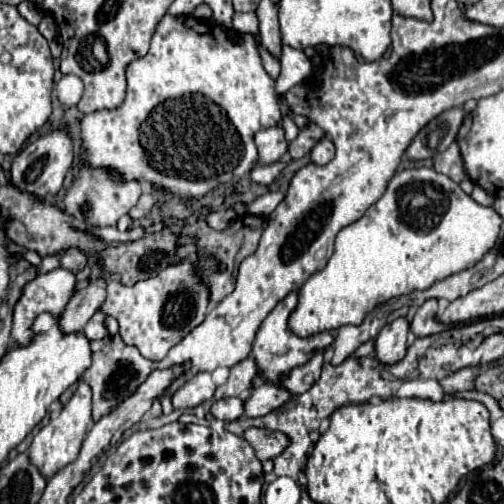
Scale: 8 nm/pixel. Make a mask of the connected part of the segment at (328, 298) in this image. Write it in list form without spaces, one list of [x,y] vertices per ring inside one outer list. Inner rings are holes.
[[[428,167],[404,169],[388,181],[384,195],[368,207],[362,219],[336,235],[334,255],[328,265],[300,287],[298,305],[288,319],[288,329],[298,337],[310,337],[322,331],[338,331],[342,325],[360,325],[372,309],[388,299],[408,295],[416,289],[428,289],[436,281],[478,263],[494,247],[500,223],[502,219],[492,207],[476,203],[448,175]]]

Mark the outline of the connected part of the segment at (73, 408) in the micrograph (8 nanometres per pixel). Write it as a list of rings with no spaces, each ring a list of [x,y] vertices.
[[[80,381],[76,393],[72,395],[72,399],[64,405],[64,409],[60,411],[60,415],[56,419],[52,419],[48,425],[44,425],[32,439],[32,445],[28,449],[28,457],[32,459],[32,465],[38,467],[38,471],[44,475],[44,479],[50,479],[52,475],[56,475],[62,467],[66,467],[68,463],[72,463],[82,447],[82,441],[88,433],[88,429],[92,427],[92,403],[90,403],[90,387]]]

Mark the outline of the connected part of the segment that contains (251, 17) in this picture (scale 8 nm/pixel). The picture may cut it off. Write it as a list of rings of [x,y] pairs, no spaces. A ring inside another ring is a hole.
[[[234,13],[232,25],[234,25],[234,29],[238,29],[240,33],[258,35],[258,19],[256,19],[254,13]]]

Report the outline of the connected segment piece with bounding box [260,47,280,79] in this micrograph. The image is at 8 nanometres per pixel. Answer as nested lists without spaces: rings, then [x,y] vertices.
[[[260,47],[260,55],[262,55],[262,63],[264,63],[264,69],[276,79],[280,74],[280,63],[264,49],[264,47]]]

